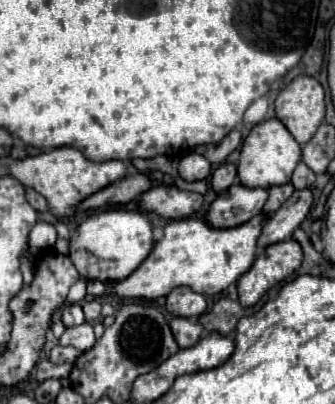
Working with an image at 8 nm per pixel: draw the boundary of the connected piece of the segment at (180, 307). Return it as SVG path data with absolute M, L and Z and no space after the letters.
M176 287L166 297L166 311L172 317L200 317L206 311L206 299L188 287Z

